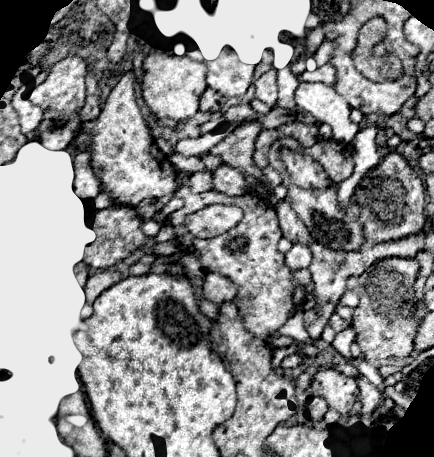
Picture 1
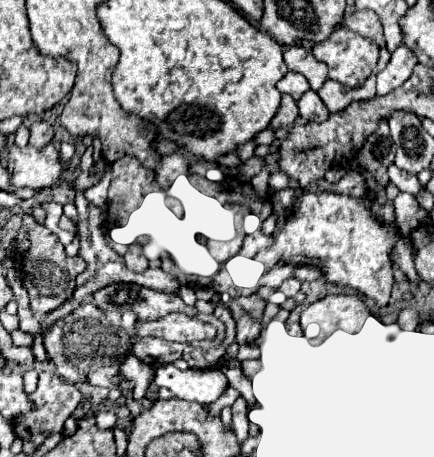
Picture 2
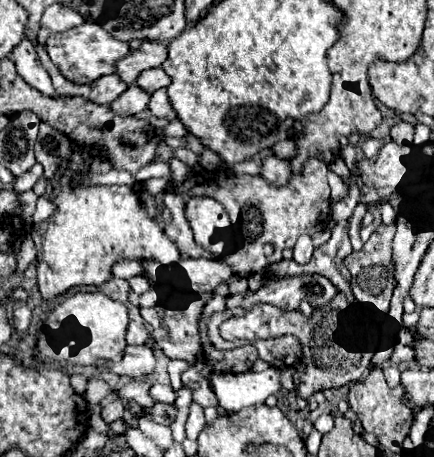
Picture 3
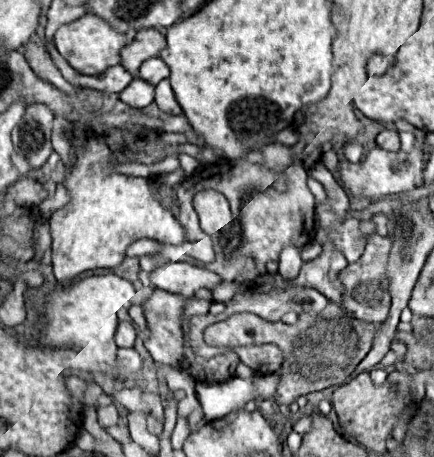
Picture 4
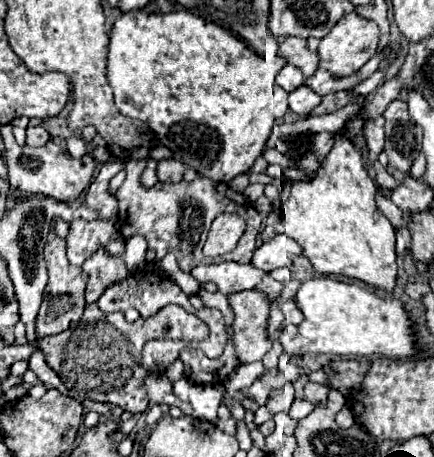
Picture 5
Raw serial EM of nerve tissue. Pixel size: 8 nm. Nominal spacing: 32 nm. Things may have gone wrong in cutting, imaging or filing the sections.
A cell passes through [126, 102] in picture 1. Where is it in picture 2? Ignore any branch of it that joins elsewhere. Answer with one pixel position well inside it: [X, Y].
[342, 233]

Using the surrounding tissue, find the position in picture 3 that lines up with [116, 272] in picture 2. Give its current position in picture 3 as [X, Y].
[319, 265]

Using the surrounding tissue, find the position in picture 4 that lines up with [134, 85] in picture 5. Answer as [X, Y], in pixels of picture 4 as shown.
[309, 65]

